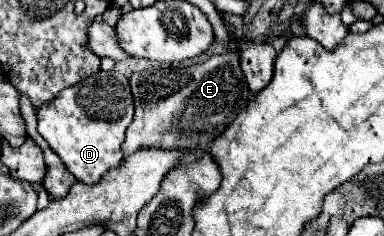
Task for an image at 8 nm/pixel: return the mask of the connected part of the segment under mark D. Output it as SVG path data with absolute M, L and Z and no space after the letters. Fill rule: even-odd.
M111 70L83 78L65 88L51 102L37 108L37 130L67 170L83 184L97 184L101 176L123 162L123 138L133 120L133 96L123 74Z

